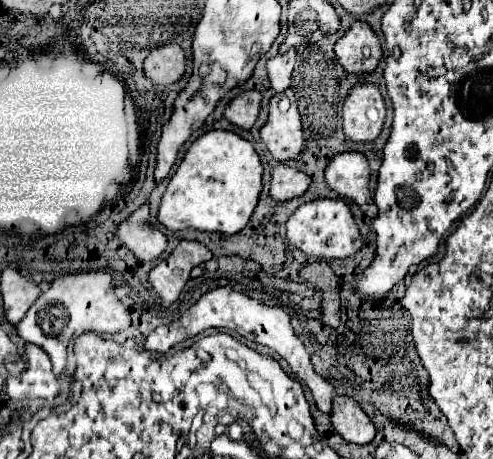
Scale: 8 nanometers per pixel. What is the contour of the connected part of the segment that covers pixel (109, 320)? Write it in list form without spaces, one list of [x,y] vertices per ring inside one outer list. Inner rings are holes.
[[[86,271],[86,273],[66,273],[56,277],[48,291],[44,291],[36,303],[30,307],[26,317],[16,325],[18,335],[42,347],[48,355],[52,351],[58,351],[58,359],[66,353],[66,347],[62,347],[62,339],[50,339],[50,335],[66,335],[74,337],[84,331],[96,331],[96,333],[116,333],[130,327],[130,311],[124,307],[124,303],[114,295],[114,283],[110,273],[104,271]]]

